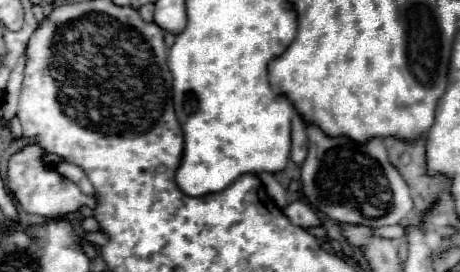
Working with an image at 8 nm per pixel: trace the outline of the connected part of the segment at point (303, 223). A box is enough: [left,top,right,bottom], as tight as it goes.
[285,202,319,228]

